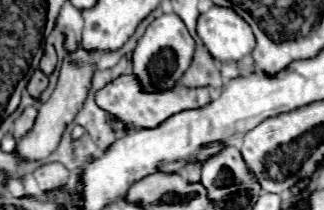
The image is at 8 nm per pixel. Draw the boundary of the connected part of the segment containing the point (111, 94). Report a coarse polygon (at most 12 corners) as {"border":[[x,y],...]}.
{"border":[[130,75],[96,93],[122,127],[154,127],[208,105],[208,89],[142,93]]}

